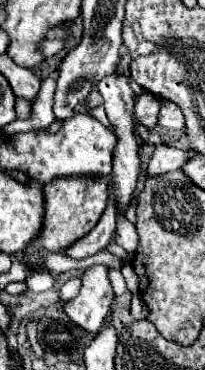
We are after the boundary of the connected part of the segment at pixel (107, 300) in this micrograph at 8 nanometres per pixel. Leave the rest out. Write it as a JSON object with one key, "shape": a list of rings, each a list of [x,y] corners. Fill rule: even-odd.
{"shape":[[[106,264],[88,266],[84,270],[78,296],[64,306],[64,312],[72,318],[72,322],[88,332],[102,328],[102,322],[114,302],[114,290],[110,286],[108,272],[110,268]]]}

